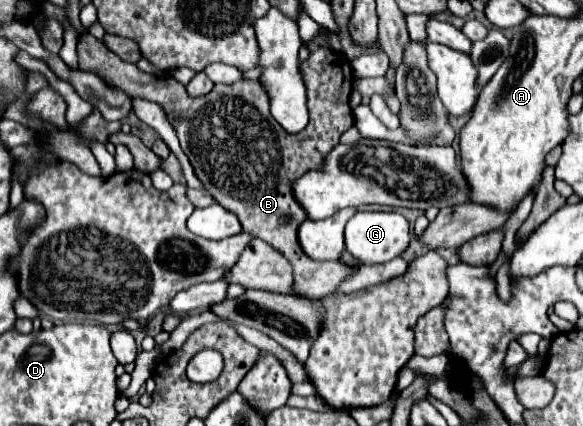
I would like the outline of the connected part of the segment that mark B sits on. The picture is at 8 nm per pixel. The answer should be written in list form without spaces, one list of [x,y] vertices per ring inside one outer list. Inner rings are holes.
[[[89,32],[85,34],[85,40],[79,40],[77,44],[77,56],[79,56],[79,70],[83,72],[93,72],[99,76],[105,84],[121,88],[129,96],[141,96],[149,102],[157,102],[163,112],[167,114],[167,120],[177,132],[181,150],[187,154],[197,178],[201,180],[203,188],[229,212],[233,212],[241,226],[247,232],[253,232],[257,238],[265,240],[277,252],[281,252],[291,264],[293,264],[293,274],[295,274],[295,292],[303,298],[317,300],[321,296],[327,296],[333,292],[333,288],[339,288],[341,282],[345,282],[349,276],[355,274],[357,268],[345,264],[345,262],[315,262],[311,260],[303,250],[297,240],[297,230],[299,226],[307,220],[307,212],[303,206],[293,198],[293,182],[301,178],[303,174],[311,170],[319,170],[323,166],[325,156],[333,150],[333,146],[339,144],[339,138],[345,130],[353,126],[353,112],[349,108],[349,94],[353,90],[353,70],[345,54],[333,52],[325,48],[325,38],[317,38],[319,44],[317,48],[311,50],[311,58],[301,64],[301,72],[305,76],[305,86],[307,86],[307,98],[309,98],[309,124],[303,132],[297,136],[287,134],[269,114],[269,98],[265,96],[265,90],[261,88],[259,80],[239,80],[235,84],[215,84],[209,96],[199,96],[191,98],[185,92],[185,86],[179,84],[175,78],[155,78],[151,74],[141,72],[135,64],[123,62],[119,56],[115,56],[107,46],[99,40],[95,40]]]

